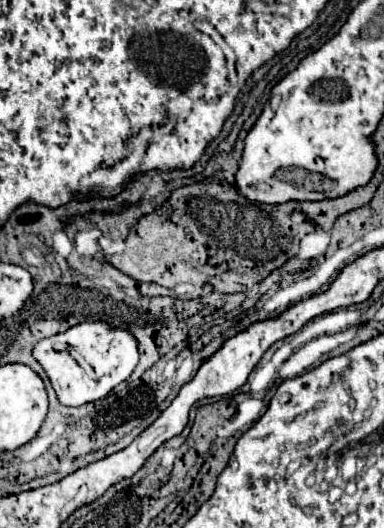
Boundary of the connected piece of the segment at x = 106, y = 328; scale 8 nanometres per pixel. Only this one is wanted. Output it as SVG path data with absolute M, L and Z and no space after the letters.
M82 323L68 329L66 333L58 333L54 337L42 339L34 347L36 361L46 371L60 403L68 407L80 407L84 403L106 397L116 385L120 385L130 377L130 373L136 369L140 359L138 341L128 329L102 323L102 347L96 345L90 349L84 331L78 327L82 327Z

